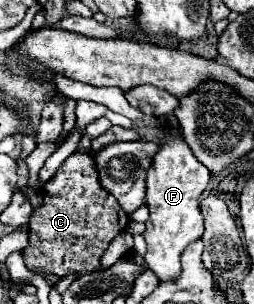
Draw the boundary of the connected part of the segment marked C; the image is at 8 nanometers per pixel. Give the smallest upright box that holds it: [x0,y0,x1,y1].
[23,153,127,277]

